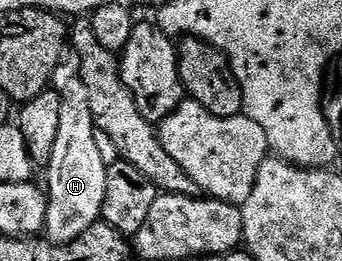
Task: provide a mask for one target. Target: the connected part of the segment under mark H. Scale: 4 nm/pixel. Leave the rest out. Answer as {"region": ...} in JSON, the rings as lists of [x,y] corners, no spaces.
{"region":[[[71,55],[54,69],[52,90],[60,96],[61,110],[59,130],[53,153],[47,162],[48,208],[44,232],[48,240],[59,244],[71,244],[81,234],[102,218],[101,211],[107,188],[108,162],[105,161],[95,128],[93,111],[90,110],[89,91],[81,78],[81,63]]]}

